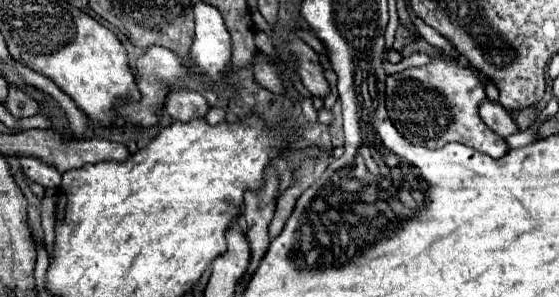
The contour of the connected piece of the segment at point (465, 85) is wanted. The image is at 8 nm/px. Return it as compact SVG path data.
M415 39L415 43L403 49L403 57L411 53L427 53L435 59L429 65L405 69L401 73L387 77L387 111L395 129L415 145L427 149L439 149L447 143L463 143L481 151L489 157L503 157L507 153L507 143L503 137L493 133L479 117L479 103L485 99L485 87L479 71L471 67L461 67L455 57L441 57L441 51L431 47L425 39Z

